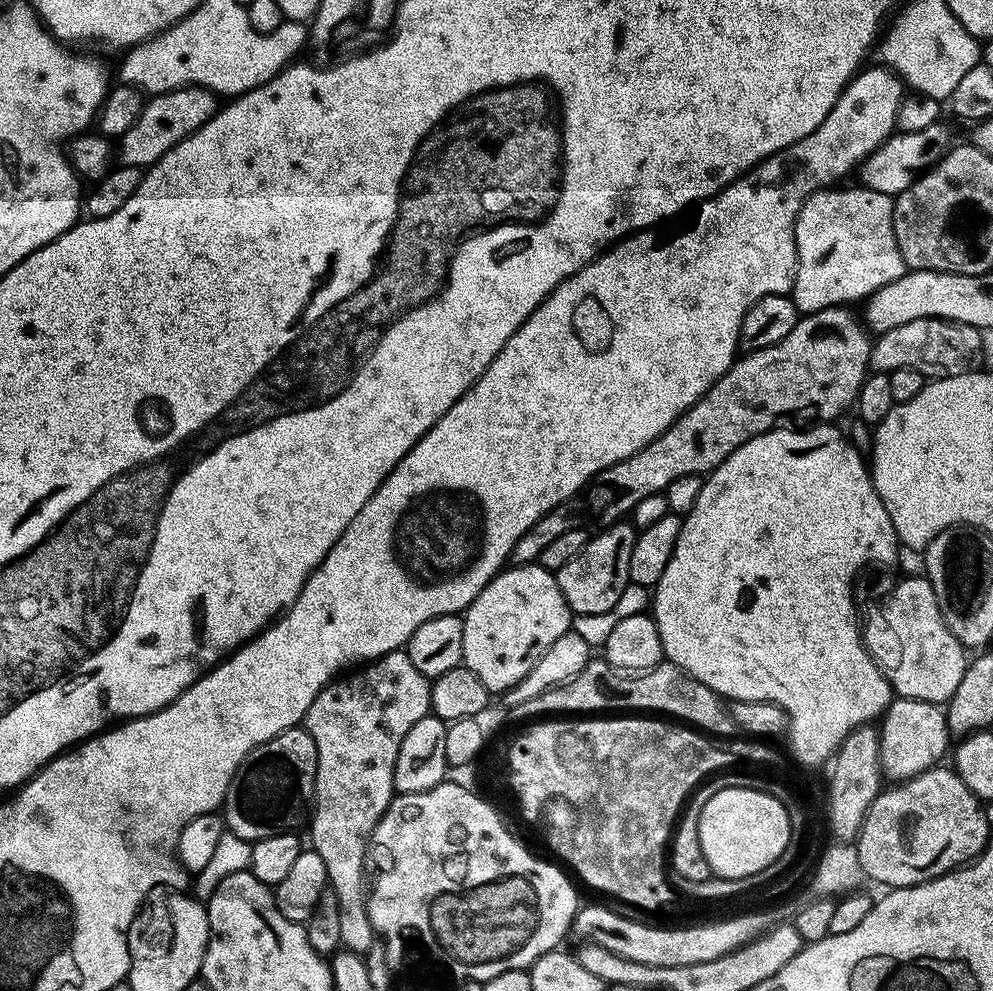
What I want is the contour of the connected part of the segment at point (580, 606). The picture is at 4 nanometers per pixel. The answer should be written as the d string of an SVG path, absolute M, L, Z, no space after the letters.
M600 536L591 541L577 560L555 573L573 615L606 614L615 607L631 584L630 566L636 540L623 540L620 536Z

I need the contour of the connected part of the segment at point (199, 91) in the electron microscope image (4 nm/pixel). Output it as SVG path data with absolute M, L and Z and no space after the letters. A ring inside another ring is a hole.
M182 88L149 99L133 128L119 141L119 163L141 170L151 169L167 152L195 134L197 128L203 128L206 121L215 116L219 109L217 95L203 88Z

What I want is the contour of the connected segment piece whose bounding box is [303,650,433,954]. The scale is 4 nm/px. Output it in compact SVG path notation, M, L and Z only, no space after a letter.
M401 650L399 652L392 652L390 655L384 656L382 659L373 661L368 667L367 670L357 671L355 674L357 676L349 675L347 678L337 679L335 682L328 685L327 688L322 690L322 694L318 694L318 698L314 698L314 706L310 706L310 710L308 711L308 716L304 719L303 727L307 729L311 738L314 740L315 745L318 748L318 768L317 768L317 780L316 780L316 790L315 790L315 805L314 805L314 815L311 817L310 825L312 824L312 844L311 847L315 850L317 854L322 858L322 862L326 862L326 870L328 871L328 882L330 885L330 892L336 896L338 903L340 903L340 912L341 912L341 945L349 952L355 952L357 954L368 954L368 951L371 950L372 947L375 946L376 942L378 943L378 935L375 929L372 928L372 913L369 908L370 904L370 892L366 887L364 889L364 868L366 872L366 865L368 864L368 850L370 847L370 841L372 839L372 835L374 834L374 830L380 824L380 820L384 817L384 815L388 812L388 807L392 805L394 797L397 795L396 783L394 782L394 770L398 766L398 750L402 750L402 742L406 742L406 734L410 734L410 730L414 730L414 726L418 726L418 722L422 722L427 716L433 715L432 710L432 686L433 681L424 676L423 671L414 666L414 662L412 660L412 656L407 653L407 651Z

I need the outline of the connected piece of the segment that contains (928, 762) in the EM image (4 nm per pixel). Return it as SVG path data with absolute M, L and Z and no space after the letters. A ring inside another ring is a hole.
M896 698L892 707L882 717L880 728L880 767L883 775L892 782L903 782L930 772L941 763L944 755L949 755L948 717L945 709L940 706L934 708L912 708L913 701L908 698Z

